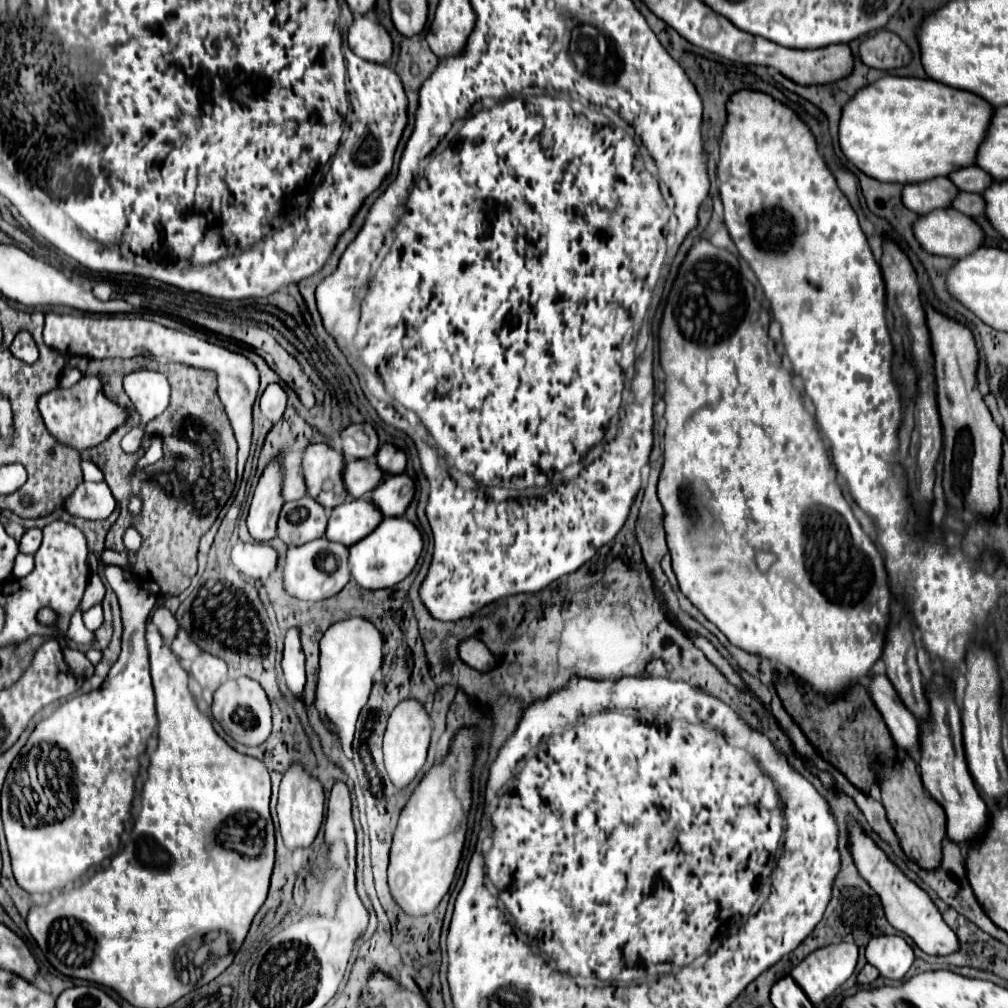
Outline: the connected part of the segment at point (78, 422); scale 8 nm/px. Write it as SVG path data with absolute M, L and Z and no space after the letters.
M84 375L84 379L80 379L70 389L54 389L52 393L42 395L38 401L38 409L44 417L48 431L60 443L70 445L76 451L84 451L84 449L108 439L112 429L116 429L118 425L122 425L126 421L124 409L116 407L112 401L108 401L104 397L102 381L96 375Z

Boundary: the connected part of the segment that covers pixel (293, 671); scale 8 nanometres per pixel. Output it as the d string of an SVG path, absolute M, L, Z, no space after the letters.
M294 629L286 633L286 643L282 653L282 671L284 671L284 679L290 693L300 699L304 693L306 673L304 673L304 653L300 649L300 639Z

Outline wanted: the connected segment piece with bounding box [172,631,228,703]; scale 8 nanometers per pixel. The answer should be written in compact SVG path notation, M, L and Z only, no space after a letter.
M180 631L176 635L178 639L174 639L172 649L174 651L184 651L186 659L192 659L192 667L190 667L190 675L200 683L202 687L202 697L206 703L212 701L214 691L226 681L226 663L210 653L204 653L202 649L198 649L196 645L188 641L184 641L184 637L188 637L184 631Z

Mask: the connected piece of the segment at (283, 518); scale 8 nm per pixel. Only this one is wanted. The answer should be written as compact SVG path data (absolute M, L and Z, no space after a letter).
M302 497L298 501L284 503L276 533L286 545L302 545L324 537L326 521L328 517L324 507L312 501L312 497Z

